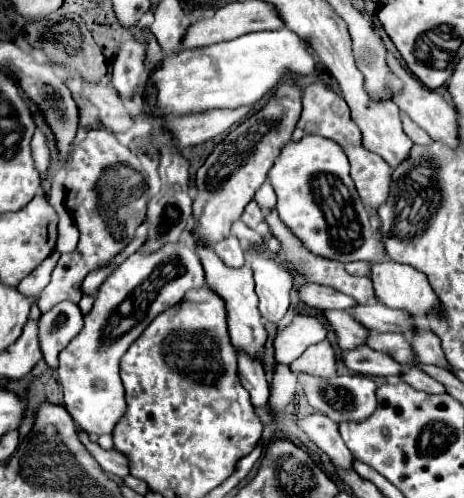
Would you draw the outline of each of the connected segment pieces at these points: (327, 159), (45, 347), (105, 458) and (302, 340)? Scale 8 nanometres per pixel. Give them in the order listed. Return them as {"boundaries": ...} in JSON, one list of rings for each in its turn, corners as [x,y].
{"boundaries":[[[[305,135],[297,143],[287,143],[267,179],[277,193],[277,213],[281,221],[313,255],[341,263],[345,263],[343,259],[389,259],[355,191],[349,175],[349,161],[335,141],[319,135]]],[[[63,301],[39,319],[39,345],[49,367],[57,367],[59,351],[83,329],[83,313],[79,305]]],[[[79,431],[79,439],[83,441],[85,447],[91,449],[91,455],[99,461],[99,465],[107,473],[113,473],[113,475],[117,475],[121,479],[125,479],[129,475],[129,461],[125,461],[125,455],[123,453],[117,453],[115,449],[109,449],[109,451],[101,449],[97,443],[91,443],[89,437],[83,431]]],[[[299,315],[281,333],[275,335],[273,355],[275,361],[293,363],[309,345],[327,337],[327,323],[319,315]]]]}

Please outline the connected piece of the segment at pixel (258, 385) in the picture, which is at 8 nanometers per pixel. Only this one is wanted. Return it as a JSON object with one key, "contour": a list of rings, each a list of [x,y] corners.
{"contour":[[[239,353],[239,379],[241,385],[251,393],[253,407],[263,407],[269,399],[269,383],[265,379],[265,371],[257,361],[243,353]]]}

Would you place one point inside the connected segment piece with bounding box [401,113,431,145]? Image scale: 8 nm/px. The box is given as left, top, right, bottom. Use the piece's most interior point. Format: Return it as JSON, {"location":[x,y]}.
{"location":[414,132]}

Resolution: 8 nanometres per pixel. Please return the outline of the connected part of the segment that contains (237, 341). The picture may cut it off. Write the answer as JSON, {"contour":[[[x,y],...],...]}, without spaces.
{"contour":[[[195,247],[205,275],[207,275],[207,285],[215,291],[221,293],[225,307],[227,307],[227,321],[229,321],[229,335],[231,335],[231,343],[235,345],[235,349],[245,349],[245,353],[249,353],[251,357],[257,357],[257,361],[263,363],[261,355],[265,351],[265,341],[267,341],[267,331],[263,325],[263,317],[257,309],[257,295],[255,295],[255,281],[253,281],[253,271],[249,267],[241,267],[241,269],[233,269],[223,265],[217,255],[213,255],[211,247]]]}

